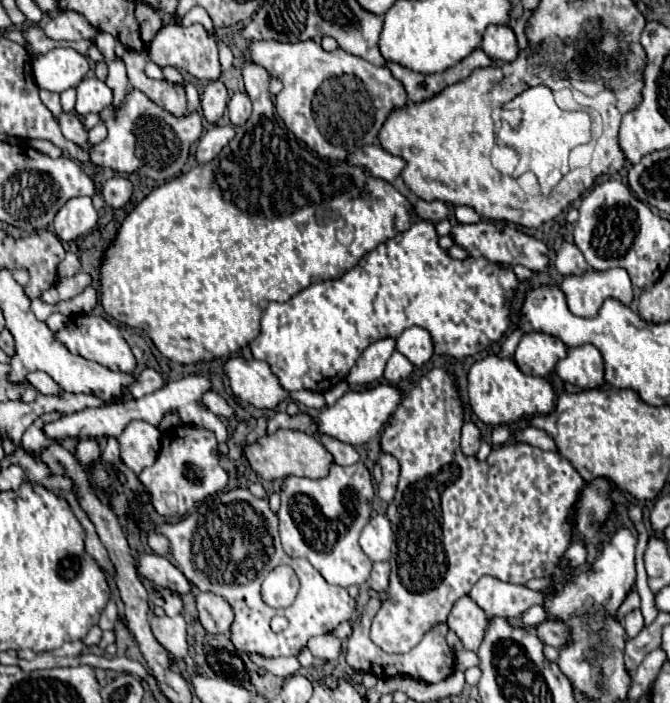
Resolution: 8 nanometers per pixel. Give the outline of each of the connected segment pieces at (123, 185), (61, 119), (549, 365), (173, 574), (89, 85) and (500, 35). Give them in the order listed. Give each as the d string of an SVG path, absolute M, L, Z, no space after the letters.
M114 175L102 183L100 193L102 193L102 199L106 201L106 205L110 205L114 209L124 207L124 203L132 195L132 183L120 175Z
M62 111L62 115L58 115L58 125L60 125L60 131L62 131L62 135L66 139L74 141L84 151L90 149L90 143L86 143L88 141L88 133L86 133L86 129L84 129L84 125L82 125L78 115Z
M526 333L516 347L514 361L528 375L548 377L554 373L554 363L558 363L566 351L566 345L552 335Z
M144 553L140 557L138 575L178 595L190 593L190 587L192 587L192 583L182 575L180 569L176 569L166 557L156 555L156 553Z
M86 77L82 83L76 87L76 113L86 115L86 113L100 113L106 105L112 103L112 91L106 87L104 81L96 77Z
M490 25L482 39L482 51L492 59L494 65L514 61L518 55L514 31L506 25Z

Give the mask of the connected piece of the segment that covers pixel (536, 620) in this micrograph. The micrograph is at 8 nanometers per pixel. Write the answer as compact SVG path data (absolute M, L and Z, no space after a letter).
M534 605L530 607L524 615L522 615L522 625L524 627L536 627L542 621L546 621L546 609L542 605Z

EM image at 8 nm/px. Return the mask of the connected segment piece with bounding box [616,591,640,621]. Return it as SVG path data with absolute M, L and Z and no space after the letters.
M630 591L630 593L628 593L628 597L624 599L622 607L618 607L618 611L616 611L616 619L618 619L618 621L622 621L622 619L624 619L624 615L626 615L628 611L638 609L638 607L640 607L640 597L638 597L638 593L636 593L636 591Z

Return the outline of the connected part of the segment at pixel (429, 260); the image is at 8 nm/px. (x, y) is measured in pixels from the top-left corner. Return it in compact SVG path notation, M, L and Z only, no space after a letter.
M416 219L406 231L366 253L338 279L312 283L286 303L270 303L260 321L260 335L250 343L250 349L256 359L270 365L272 373L280 377L280 387L288 393L300 389L324 393L346 379L358 355L370 343L384 337L398 337L412 325L430 331L434 351L438 355L462 359L484 351L488 345L498 341L510 325L508 301L512 299L516 285L518 279L512 269L502 269L486 259L468 257L464 261L456 261L448 257L448 253L438 245L434 223Z

